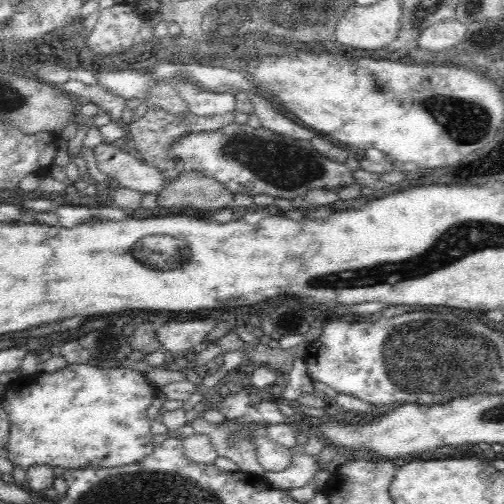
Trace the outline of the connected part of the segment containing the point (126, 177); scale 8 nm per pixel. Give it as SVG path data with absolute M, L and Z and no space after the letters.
M100 143L93 148L98 171L105 174L112 184L130 188L140 193L160 193L168 181L158 169L144 164L115 144Z

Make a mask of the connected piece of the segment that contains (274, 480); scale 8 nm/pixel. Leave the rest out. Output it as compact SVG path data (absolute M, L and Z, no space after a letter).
M294 453L290 464L282 472L265 472L263 477L274 487L287 491L291 488L302 488L304 485L311 484L314 475L319 470L316 457Z

